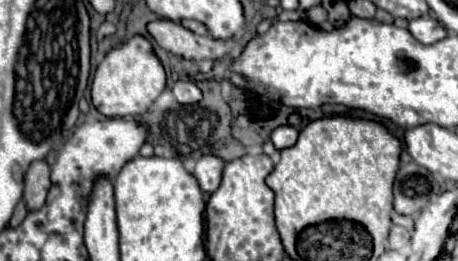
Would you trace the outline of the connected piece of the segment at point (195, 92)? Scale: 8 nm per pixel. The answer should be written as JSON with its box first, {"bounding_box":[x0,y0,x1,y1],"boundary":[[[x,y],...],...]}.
{"bounding_box":[172,79,202,105],"boundary":[[[192,79],[176,81],[172,91],[174,91],[180,105],[194,105],[194,103],[198,103],[202,99],[202,93],[200,93],[200,89],[196,87],[196,83]]]}

